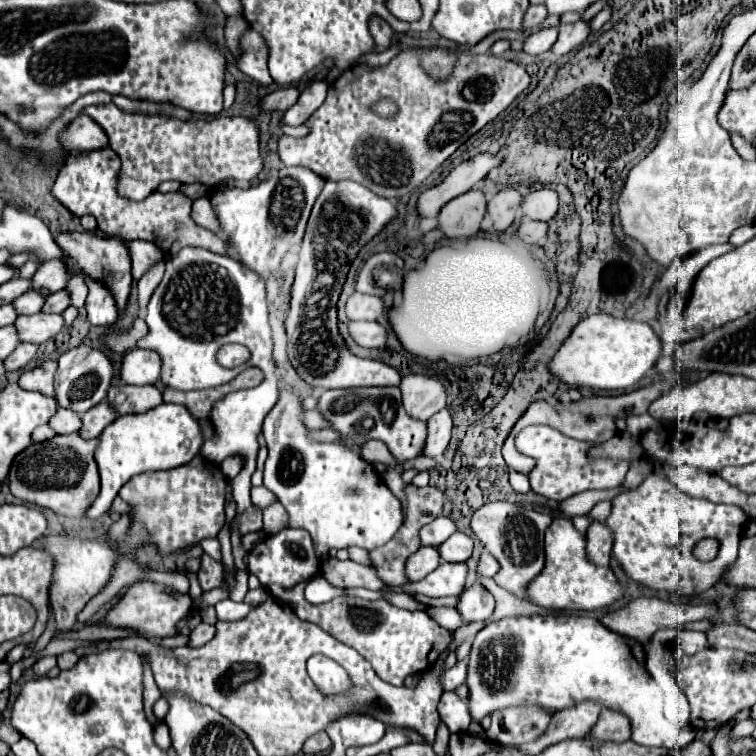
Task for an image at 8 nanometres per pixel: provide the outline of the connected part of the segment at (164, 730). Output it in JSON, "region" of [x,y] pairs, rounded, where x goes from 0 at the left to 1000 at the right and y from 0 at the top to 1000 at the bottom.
{"region":[[[209,958],[209,960],[204,963],[204,981],[206,981],[206,987],[214,989],[214,992],[222,992],[222,989],[226,988],[225,970],[220,958]]]}

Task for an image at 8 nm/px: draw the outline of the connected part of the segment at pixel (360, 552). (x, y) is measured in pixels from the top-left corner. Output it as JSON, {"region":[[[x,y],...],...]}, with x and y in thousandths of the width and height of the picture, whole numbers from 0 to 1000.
{"region":[[[462,724],[460,730],[462,730],[462,738],[464,741],[484,749],[492,747],[488,739],[487,729],[478,726],[475,724]]]}

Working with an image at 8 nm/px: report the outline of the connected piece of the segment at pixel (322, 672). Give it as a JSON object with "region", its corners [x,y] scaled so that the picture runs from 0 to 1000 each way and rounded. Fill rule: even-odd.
{"region":[[[418,865],[407,873],[407,892],[429,918],[450,918],[466,907],[460,905],[458,886],[426,865]]]}

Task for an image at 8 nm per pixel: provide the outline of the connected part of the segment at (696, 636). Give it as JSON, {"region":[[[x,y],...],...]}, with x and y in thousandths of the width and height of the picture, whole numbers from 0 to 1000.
{"region":[[[899,833],[897,844],[894,844],[894,854],[905,865],[921,865],[921,862],[926,862],[926,860],[931,860],[937,854],[937,844],[934,844],[931,836]]]}

